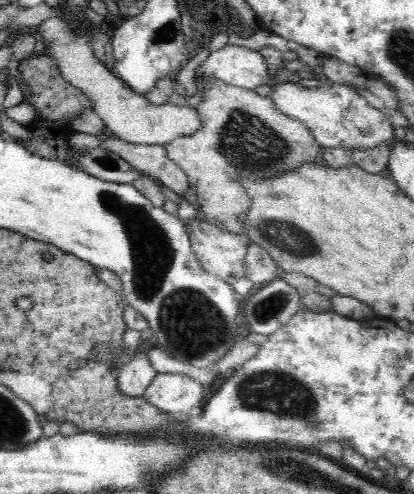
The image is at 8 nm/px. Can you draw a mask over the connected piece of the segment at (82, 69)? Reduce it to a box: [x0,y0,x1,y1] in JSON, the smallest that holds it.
[37,16,203,146]

